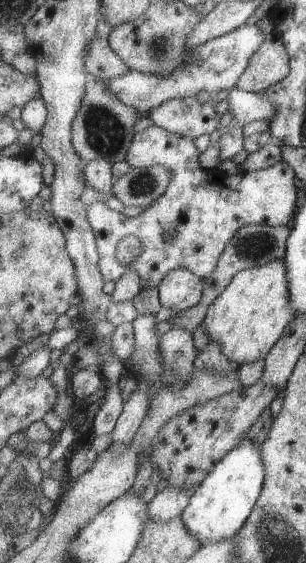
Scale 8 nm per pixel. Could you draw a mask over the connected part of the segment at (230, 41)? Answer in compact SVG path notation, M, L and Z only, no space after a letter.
M243 24L229 34L221 35L193 49L192 57L189 57L177 72L169 76L131 70L126 75L109 80L108 87L127 106L147 113L171 99L195 97L201 92L213 96L223 90L231 91L236 88L239 79L251 64L251 57L261 48L265 39L266 36L257 26Z

